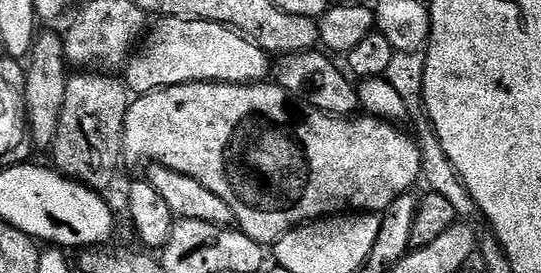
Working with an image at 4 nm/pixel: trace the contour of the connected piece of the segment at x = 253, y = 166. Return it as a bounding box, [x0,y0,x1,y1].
[123,80,423,244]

